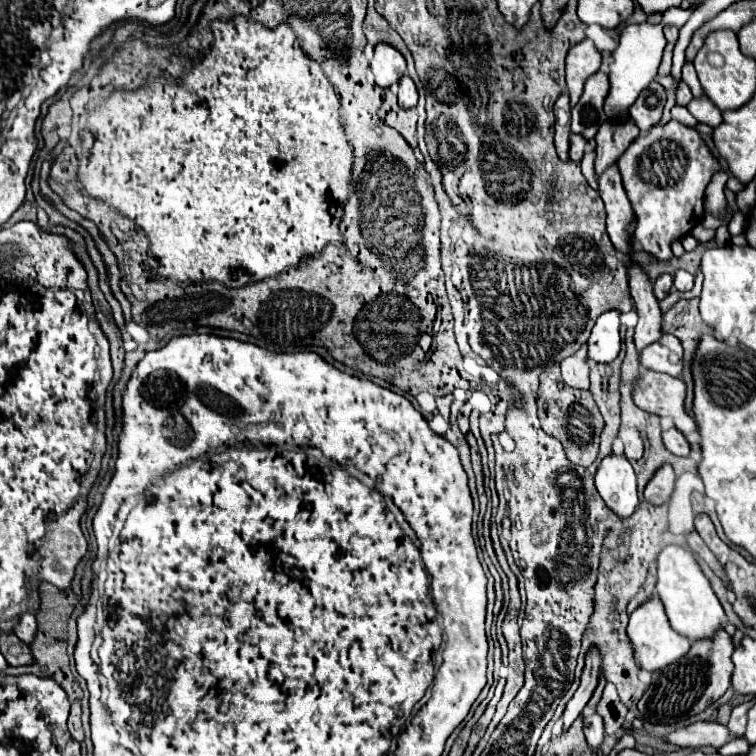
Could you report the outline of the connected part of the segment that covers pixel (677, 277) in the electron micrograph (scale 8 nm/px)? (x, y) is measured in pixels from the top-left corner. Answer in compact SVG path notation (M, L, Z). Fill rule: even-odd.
M678 270L676 274L674 274L674 288L676 290L690 290L694 286L694 276L690 274L690 272L686 272L686 270Z

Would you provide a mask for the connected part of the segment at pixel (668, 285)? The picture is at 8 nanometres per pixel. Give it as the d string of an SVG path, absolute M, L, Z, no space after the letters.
M662 274L658 276L658 280L654 282L654 296L658 300L664 300L672 290L672 276L670 274Z

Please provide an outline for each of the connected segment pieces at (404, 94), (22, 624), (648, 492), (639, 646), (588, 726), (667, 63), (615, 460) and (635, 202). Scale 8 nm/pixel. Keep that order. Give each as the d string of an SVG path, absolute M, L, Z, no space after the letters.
M408 74L402 76L402 80L398 80L398 104L402 108L414 108L418 102L418 90L412 82L412 78Z
M30 612L22 614L20 620L18 620L18 624L12 628L12 632L14 632L22 642L30 644L30 642L34 640L34 634L36 634L36 618L34 618L34 614L30 614Z
M662 466L654 478L650 480L650 484L646 486L644 490L644 498L652 504L662 504L662 502L668 502L670 496L672 496L672 490L674 490L674 470L672 466Z
M658 596L646 600L640 608L636 608L632 612L630 624L628 624L628 636L630 636L630 642L634 646L634 652L636 652L636 658L638 658L640 666L644 670L650 670L650 672L660 670L660 668L676 662L678 658L682 658L690 650L690 644L692 644L686 636L672 630L670 622L668 622L668 616L664 612L664 604Z
M590 714L584 718L584 734L586 740L592 748L600 746L604 740L604 724L602 724L602 716L600 714Z
M670 43L666 45L662 56L662 61L658 68L658 76L668 76L668 74L671 73L673 47L674 46Z
M610 454L600 462L594 476L594 486L606 506L620 518L626 518L634 512L638 504L636 474L624 454Z
M670 120L664 126L652 128L648 134L640 134L616 164L638 220L634 238L654 258L670 260L670 242L680 240L702 222L704 190L720 170L720 162L694 128Z

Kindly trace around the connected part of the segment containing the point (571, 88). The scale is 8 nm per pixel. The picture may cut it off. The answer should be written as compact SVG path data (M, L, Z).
M584 38L582 42L570 48L566 56L566 82L568 82L568 94L572 106L580 100L584 82L594 72L598 72L600 64L602 64L602 56L590 38Z

